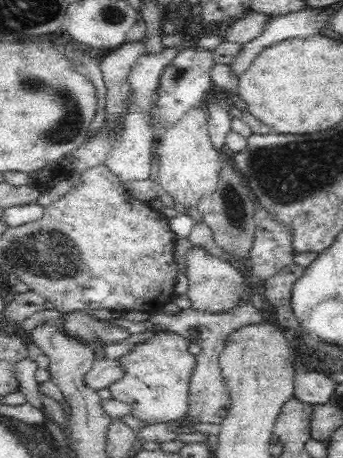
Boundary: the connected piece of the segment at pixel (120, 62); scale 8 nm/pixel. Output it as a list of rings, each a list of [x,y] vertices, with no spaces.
[[[144,39],[136,40],[136,42],[124,42],[116,50],[112,51],[102,62],[100,63],[100,70],[104,74],[104,82],[106,83],[106,119],[108,123],[117,122],[117,117],[122,117],[125,109],[127,108],[124,100],[129,98],[131,94],[130,87],[130,74],[134,68],[134,64],[140,60],[140,56],[144,55],[147,44]]]

